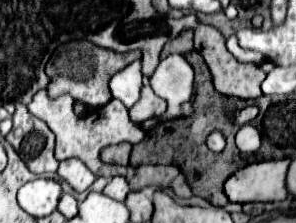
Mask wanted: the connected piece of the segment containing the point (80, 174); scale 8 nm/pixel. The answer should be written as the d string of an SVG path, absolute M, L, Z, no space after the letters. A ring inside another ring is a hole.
M67 159L59 163L59 177L65 179L75 191L85 191L93 185L95 175L89 171L89 167L81 159Z

